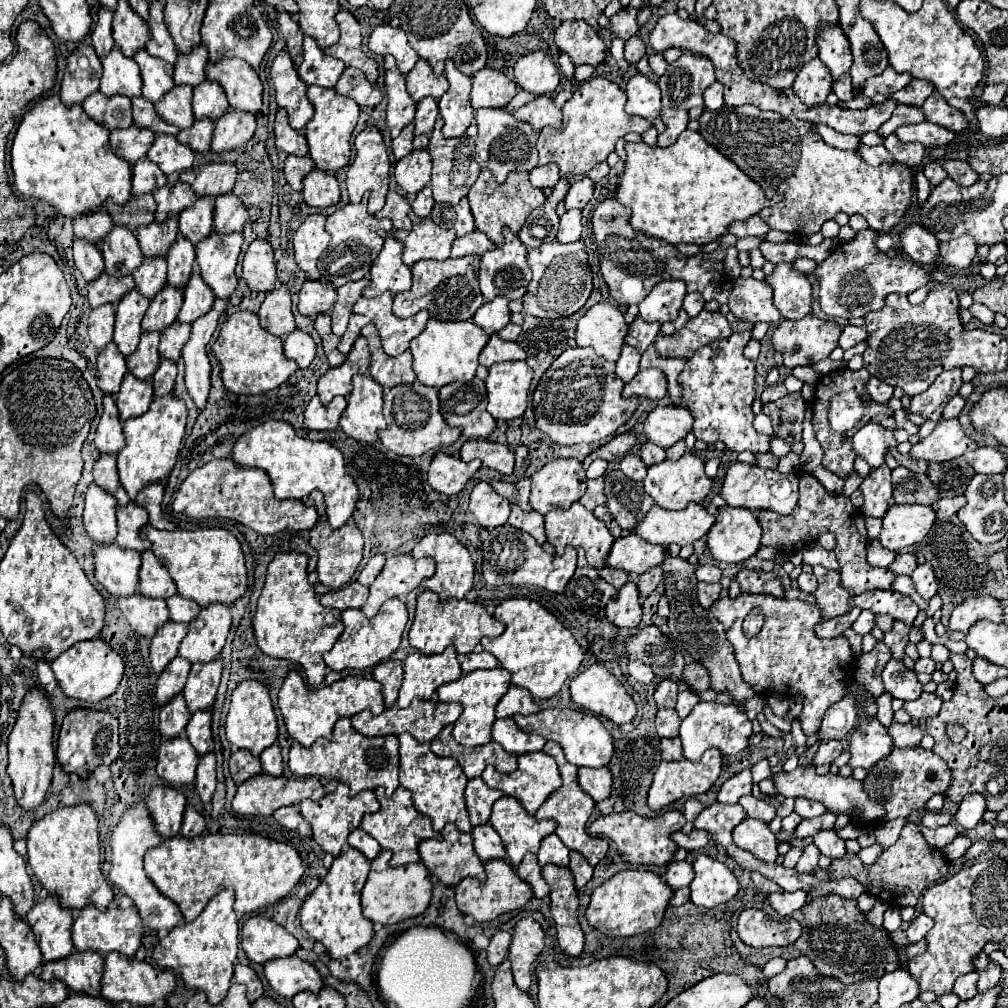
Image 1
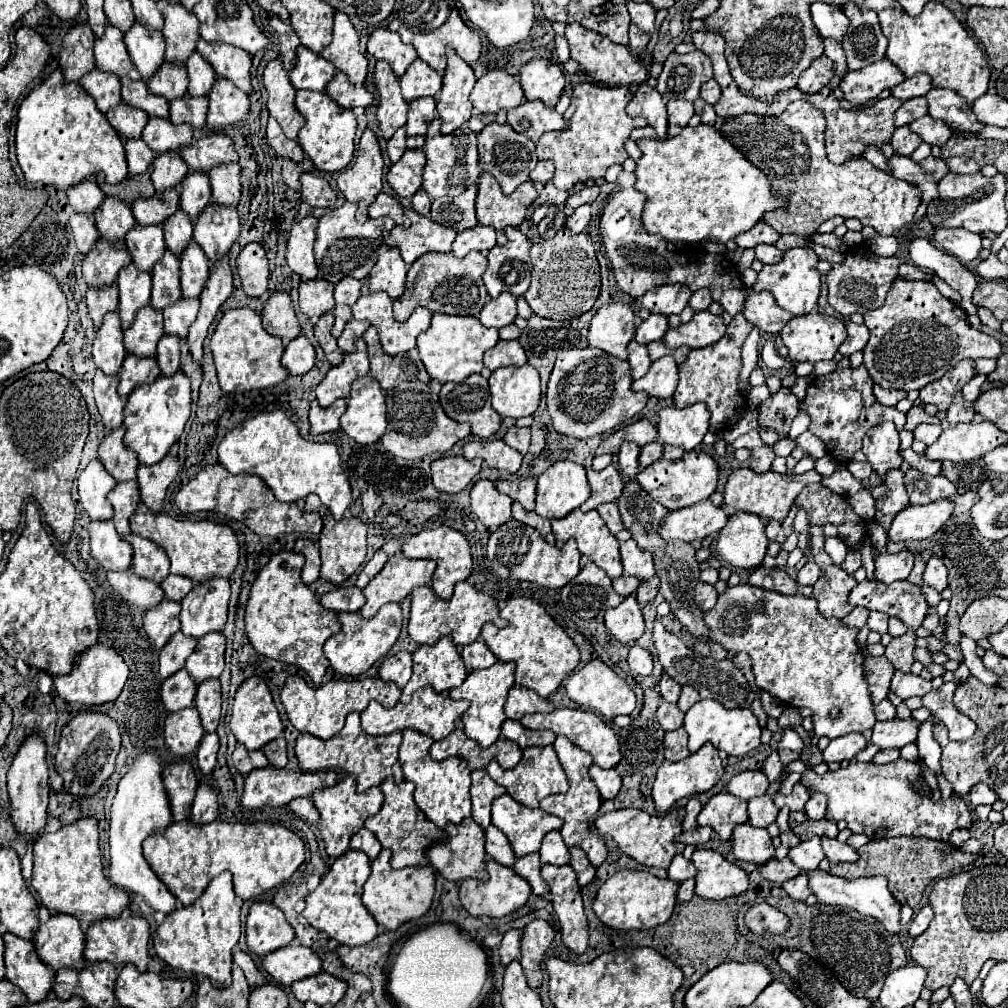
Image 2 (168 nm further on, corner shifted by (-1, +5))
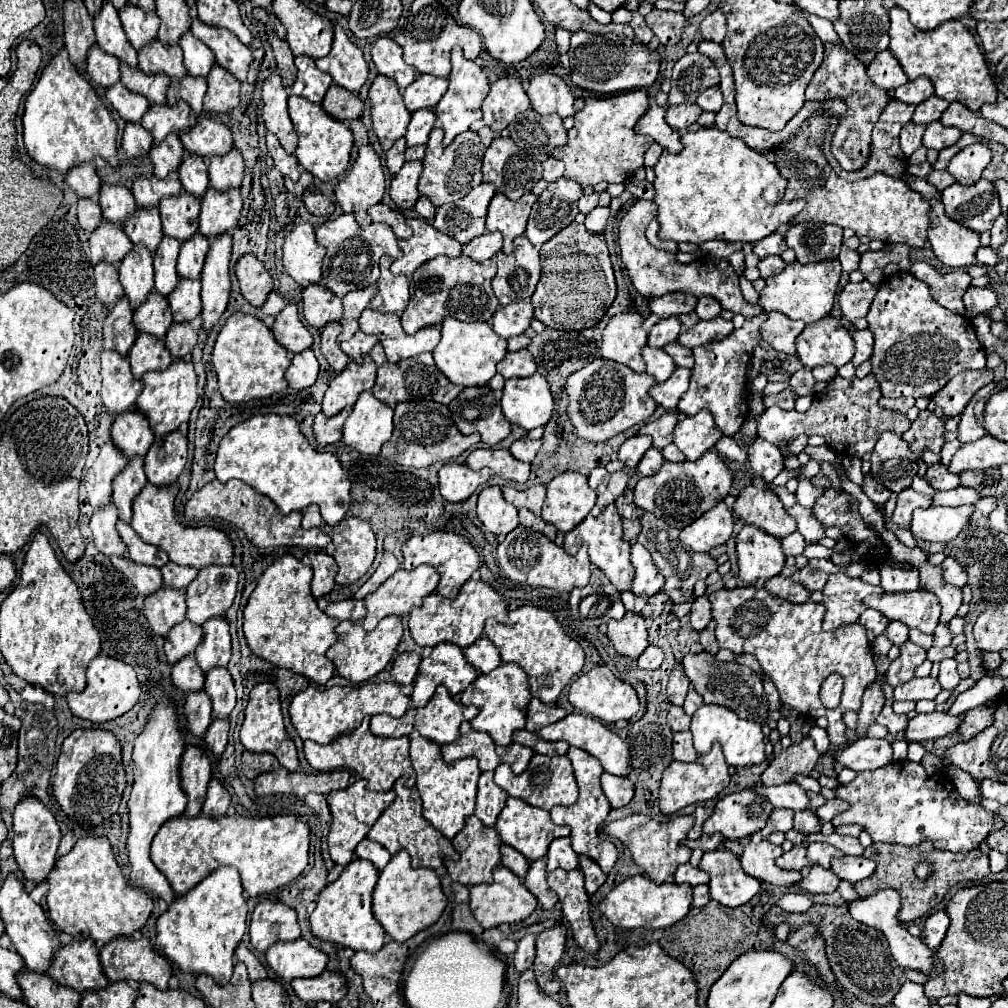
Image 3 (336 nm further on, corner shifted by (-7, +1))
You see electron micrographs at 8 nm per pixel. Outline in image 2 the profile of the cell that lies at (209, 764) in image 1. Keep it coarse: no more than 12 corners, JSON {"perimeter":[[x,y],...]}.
{"perimeter":[[205,733],[197,747],[197,765],[205,775],[213,771],[219,737]]}

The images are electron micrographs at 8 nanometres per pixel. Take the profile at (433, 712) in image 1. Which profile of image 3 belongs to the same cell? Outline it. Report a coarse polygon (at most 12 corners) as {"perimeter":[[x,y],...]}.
{"perimeter":[[439,685],[429,703],[399,719],[373,715],[371,733],[403,737],[417,731],[443,745],[459,737],[461,721],[479,709],[465,707]]}

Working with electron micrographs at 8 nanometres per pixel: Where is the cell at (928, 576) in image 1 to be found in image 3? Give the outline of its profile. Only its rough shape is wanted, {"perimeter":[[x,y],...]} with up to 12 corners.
{"perimeter":[[953,557],[943,561],[943,581],[959,587],[967,573]]}

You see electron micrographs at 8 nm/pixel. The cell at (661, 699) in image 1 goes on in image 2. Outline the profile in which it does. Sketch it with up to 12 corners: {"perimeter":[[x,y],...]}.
{"perimeter":[[669,675],[659,681],[661,697],[677,703],[681,685]]}

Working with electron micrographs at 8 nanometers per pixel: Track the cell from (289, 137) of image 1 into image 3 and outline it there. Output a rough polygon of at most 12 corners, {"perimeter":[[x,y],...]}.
{"perimeter":[[267,135],[267,149],[281,175],[299,179],[299,161],[289,155],[275,135]]}

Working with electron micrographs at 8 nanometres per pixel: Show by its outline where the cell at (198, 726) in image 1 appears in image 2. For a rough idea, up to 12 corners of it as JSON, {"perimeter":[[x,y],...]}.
{"perimeter":[[221,683],[197,687],[195,707],[203,729],[215,731],[221,717]]}

